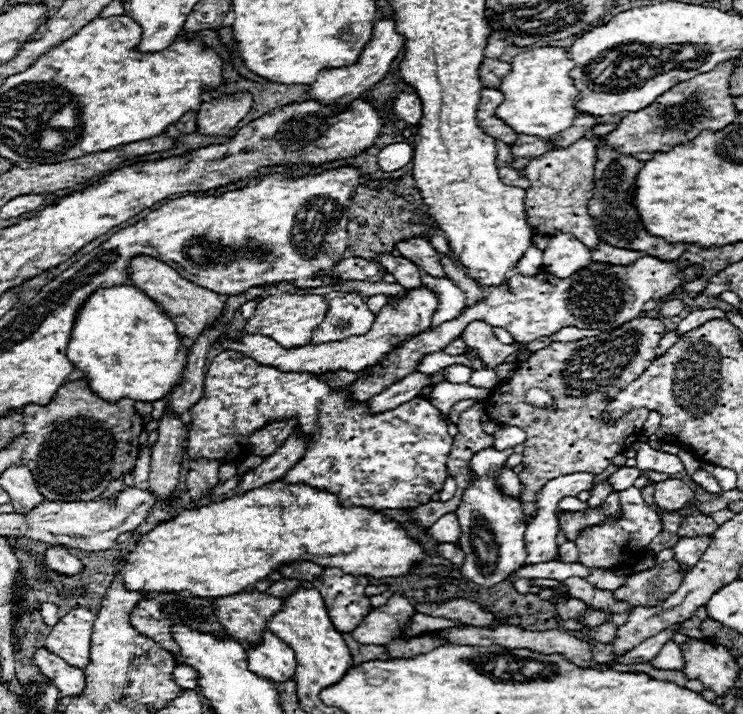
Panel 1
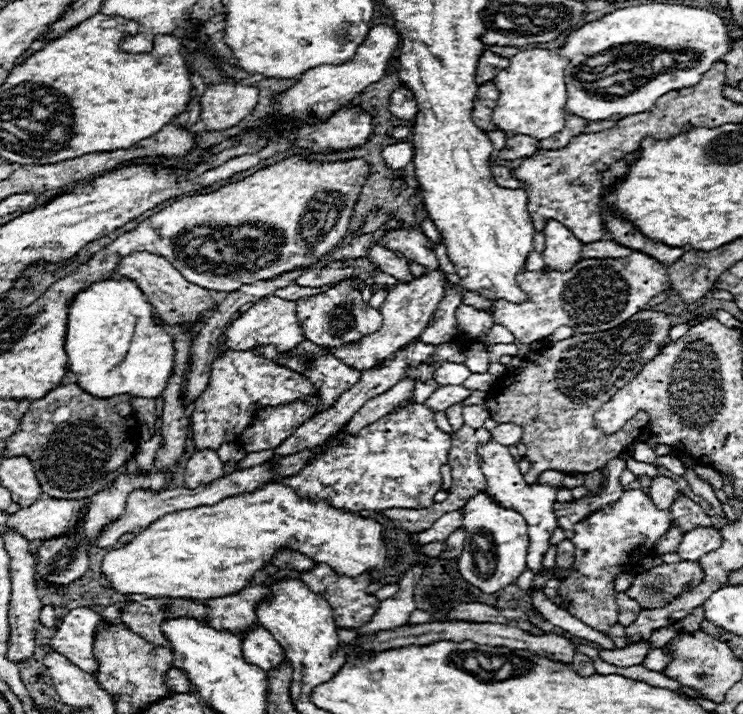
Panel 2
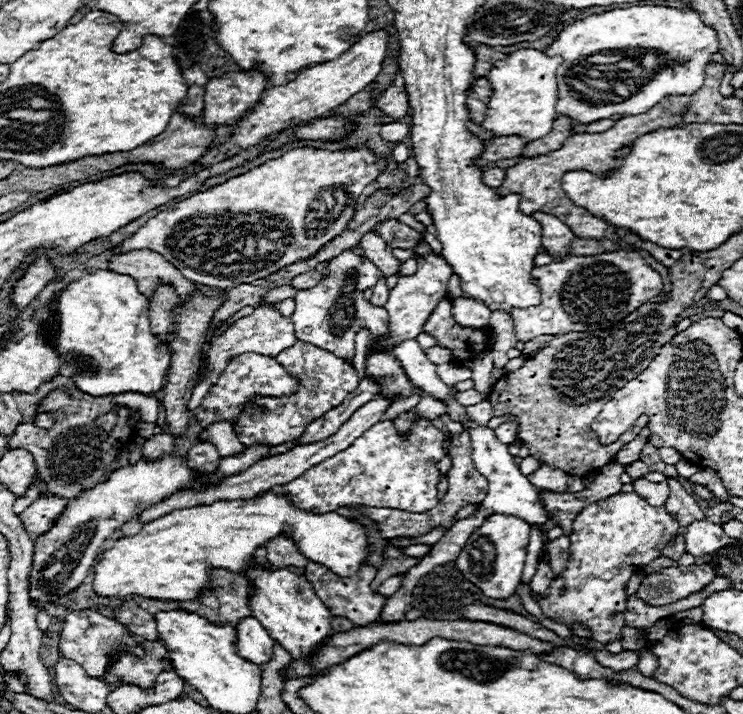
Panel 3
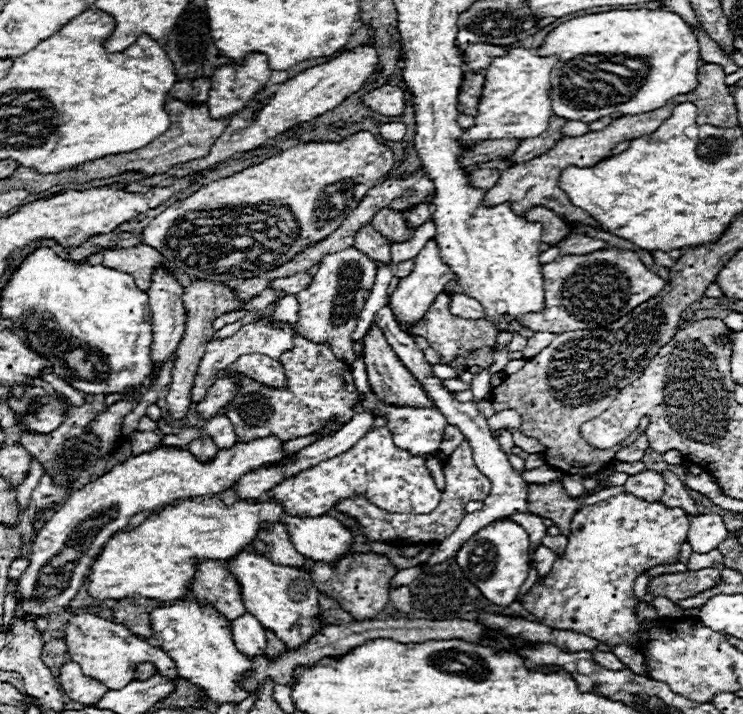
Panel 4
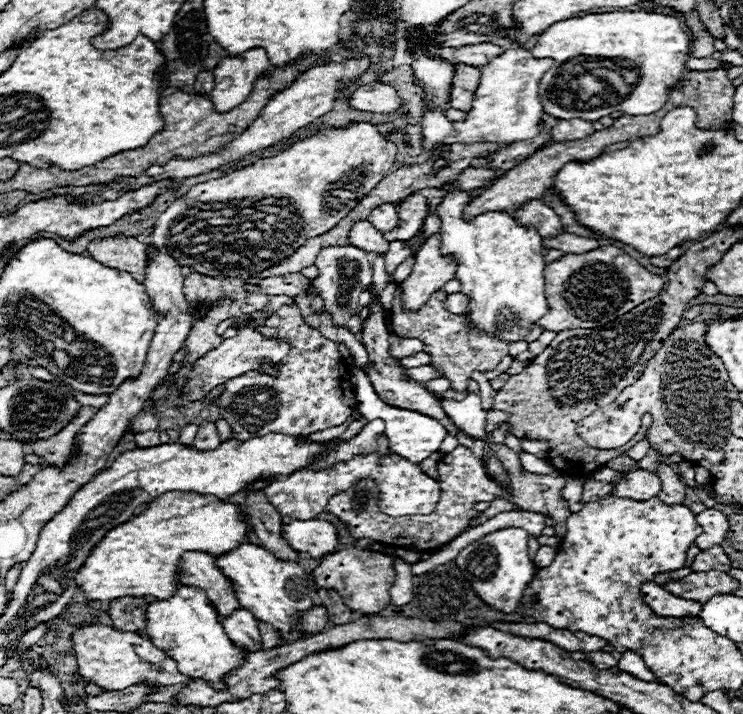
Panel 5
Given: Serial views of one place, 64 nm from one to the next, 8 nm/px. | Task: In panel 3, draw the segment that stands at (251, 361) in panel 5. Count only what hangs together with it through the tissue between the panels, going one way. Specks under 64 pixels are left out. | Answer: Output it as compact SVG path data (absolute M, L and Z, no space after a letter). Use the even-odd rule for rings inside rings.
M266 304L266 306L258 306L254 308L254 312L250 316L244 316L240 320L236 320L232 326L228 326L228 330L222 334L222 336L216 336L212 338L212 344L210 344L210 350L208 350L208 366L210 366L210 374L208 378L198 384L190 396L190 402L188 402L188 410L194 410L200 400L204 398L204 394L210 390L210 386L216 382L218 374L224 370L226 362L230 360L230 356L238 356L238 354L244 354L244 352L256 352L256 354L264 354L264 356L278 356L282 350L294 346L296 342L296 334L294 334L294 324L292 324L292 318L290 316L282 316L274 304Z

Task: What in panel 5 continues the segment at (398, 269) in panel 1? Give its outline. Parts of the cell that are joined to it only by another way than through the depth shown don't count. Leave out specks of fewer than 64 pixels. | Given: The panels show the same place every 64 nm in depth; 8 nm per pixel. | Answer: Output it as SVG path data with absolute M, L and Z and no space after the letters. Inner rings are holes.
M368 220L358 222L352 228L350 244L356 246L356 248L360 248L360 250L372 252L372 254L386 254L388 252L388 240Z

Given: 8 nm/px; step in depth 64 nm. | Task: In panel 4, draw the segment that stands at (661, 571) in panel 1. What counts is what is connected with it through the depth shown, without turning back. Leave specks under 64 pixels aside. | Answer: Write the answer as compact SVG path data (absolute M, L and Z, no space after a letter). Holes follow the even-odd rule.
M716 568L686 570L678 574L662 574L650 578L648 592L652 596L664 596L674 602L680 598L690 598L692 594L698 594L702 590L708 590L708 586L714 586L716 582L720 582L720 572Z

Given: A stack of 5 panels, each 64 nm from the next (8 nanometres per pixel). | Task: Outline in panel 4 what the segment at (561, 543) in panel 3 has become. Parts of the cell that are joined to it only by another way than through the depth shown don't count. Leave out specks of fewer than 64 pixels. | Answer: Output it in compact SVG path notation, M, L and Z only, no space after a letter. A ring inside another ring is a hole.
M544 536L542 538L542 544L546 546L546 548L550 548L558 558L564 554L564 550L566 550L566 544L568 544L568 540L566 540L566 536Z

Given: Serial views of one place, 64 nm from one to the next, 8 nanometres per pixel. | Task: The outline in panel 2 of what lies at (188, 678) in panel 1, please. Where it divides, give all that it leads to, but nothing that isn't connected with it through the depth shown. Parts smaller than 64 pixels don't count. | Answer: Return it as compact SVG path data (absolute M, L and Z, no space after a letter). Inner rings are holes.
M180 668L168 670L166 680L168 680L168 684L174 688L174 694L182 694L182 692L188 692L188 690L192 688L192 682L188 680L186 672L182 672Z

